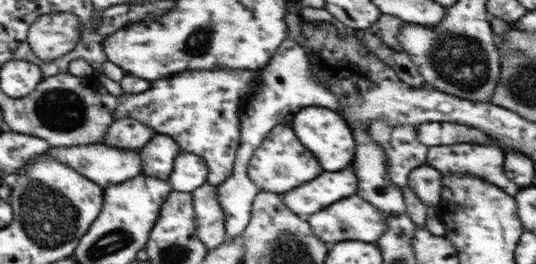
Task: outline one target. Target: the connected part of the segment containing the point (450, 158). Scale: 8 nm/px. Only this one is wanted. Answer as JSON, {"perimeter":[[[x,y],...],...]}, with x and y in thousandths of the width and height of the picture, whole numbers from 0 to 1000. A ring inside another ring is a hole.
{"perimeter":[[[847,542],[830,557],[800,557],[793,621],[823,659],[877,659],[899,674],[951,742],[970,720],[966,697],[940,663],[940,576],[922,553]]]}

